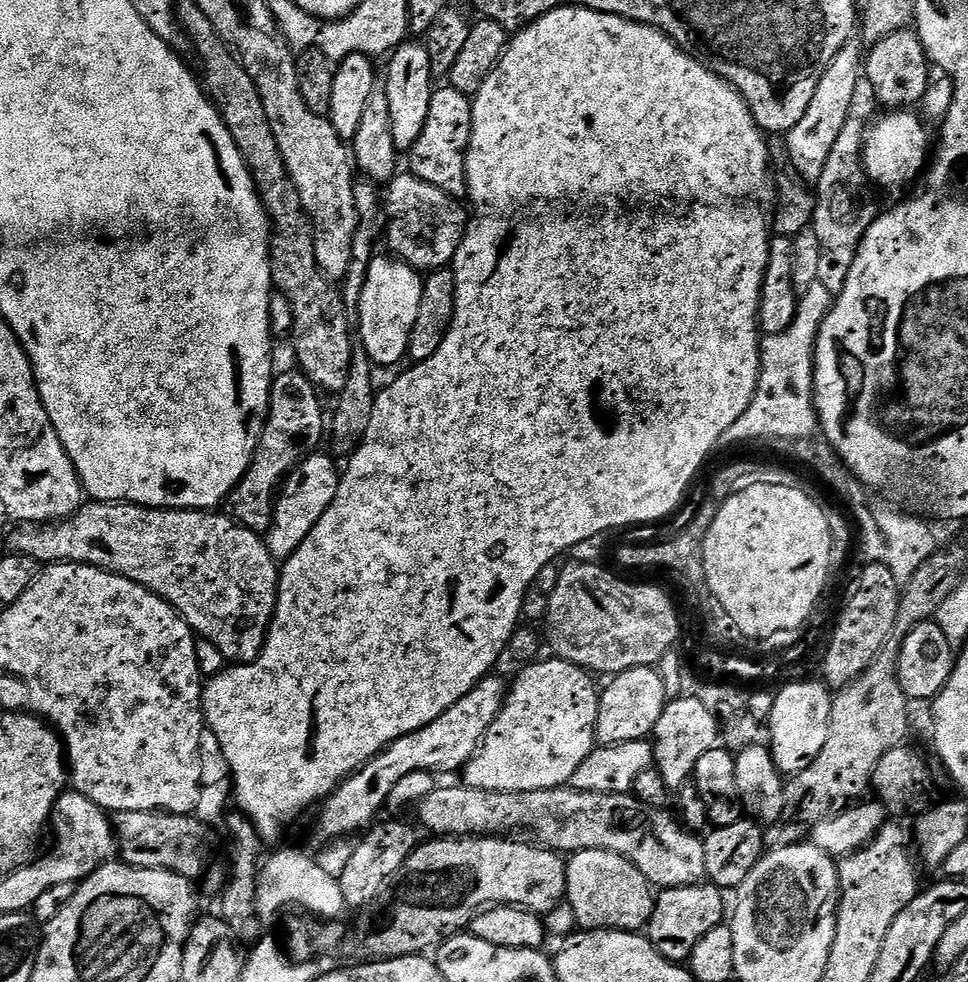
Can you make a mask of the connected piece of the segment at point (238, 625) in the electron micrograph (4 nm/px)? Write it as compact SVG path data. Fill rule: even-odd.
M92 500L80 505L80 509L66 520L57 520L54 524L20 524L8 536L8 548L22 556L34 558L40 565L49 564L89 564L107 572L130 578L143 588L148 588L156 596L162 597L183 620L192 627L197 637L214 642L229 665L249 664L260 657L268 637L268 628L272 624L272 615L276 609L276 599L280 593L280 568L268 549L265 537L249 528L243 528L231 515L219 516L216 510L197 510L194 508L145 508L143 504L126 504L110 500Z

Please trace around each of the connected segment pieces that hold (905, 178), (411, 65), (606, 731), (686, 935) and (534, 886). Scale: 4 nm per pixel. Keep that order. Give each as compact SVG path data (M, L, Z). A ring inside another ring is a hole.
M892 110L884 114L888 116L882 117L873 128L871 125L864 141L863 166L873 185L904 188L921 179L930 160L928 128L914 113L912 110Z
M423 43L399 44L391 53L388 64L388 82L383 83L383 91L390 106L391 130L397 149L411 150L422 138L426 130L426 120L430 114L430 102L434 91L434 77L430 66L430 54Z
M655 667L631 668L615 673L608 685L603 685L598 706L596 738L601 745L618 742L648 740L662 718L662 710L668 705L670 697L663 685L663 678Z
M711 882L683 884L677 888L665 888L655 897L656 908L652 911L652 920L648 923L646 935L652 944L668 960L684 962L710 930L725 923L725 893Z
M441 836L439 838L428 838L425 842L417 843L410 858L404 863L394 887L391 889L392 901L388 904L388 913L384 916L384 928L376 928L364 936L365 957L377 960L393 960L403 956L419 956L435 949L437 946L450 939L452 936L459 936L471 925L472 921L485 911L489 906L519 906L529 912L547 914L565 903L567 893L567 870L568 866L565 857L560 852L545 846L540 842L533 842L528 838L505 838L504 836Z

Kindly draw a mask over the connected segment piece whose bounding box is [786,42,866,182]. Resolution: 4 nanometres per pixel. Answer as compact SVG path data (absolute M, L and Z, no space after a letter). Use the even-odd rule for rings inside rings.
M850 43L832 59L831 66L818 84L818 90L814 90L814 98L810 98L810 106L806 106L806 114L802 114L802 122L798 122L798 126L786 133L788 156L792 159L791 167L809 182L817 182L822 178L834 142L853 115L852 103L856 100L856 87L860 80L862 84L862 69L866 59L865 53L860 53L859 47L861 48L859 43Z

